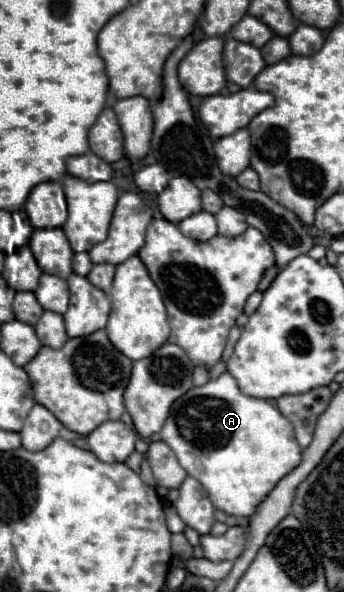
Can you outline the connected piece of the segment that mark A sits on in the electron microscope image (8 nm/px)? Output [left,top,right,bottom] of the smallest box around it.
[161,372,301,518]

